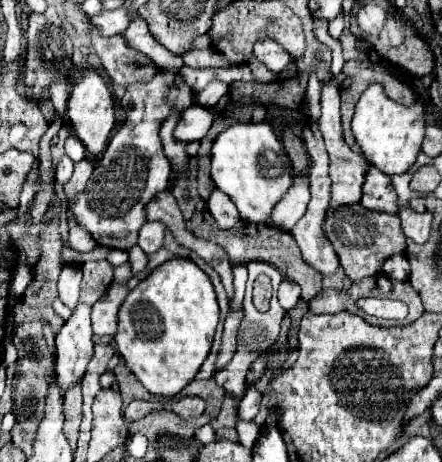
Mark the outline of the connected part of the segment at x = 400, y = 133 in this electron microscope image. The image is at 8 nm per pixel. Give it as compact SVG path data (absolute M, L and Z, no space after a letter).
M372 84L366 88L366 92L360 96L356 104L356 114L352 118L352 132L364 156L376 168L380 168L388 176L404 174L414 164L424 140L426 132L424 106L420 102L412 106L402 106L398 102L392 102L378 84Z

